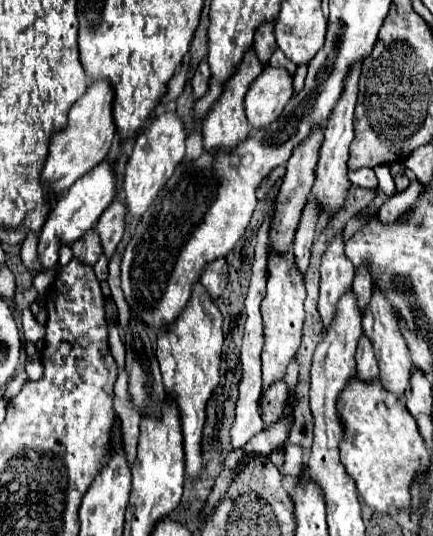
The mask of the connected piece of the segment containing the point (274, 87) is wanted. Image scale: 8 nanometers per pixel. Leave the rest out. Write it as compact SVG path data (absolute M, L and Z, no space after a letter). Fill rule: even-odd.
M270 65L256 77L246 93L246 117L254 129L276 121L292 97L292 81L286 69Z

